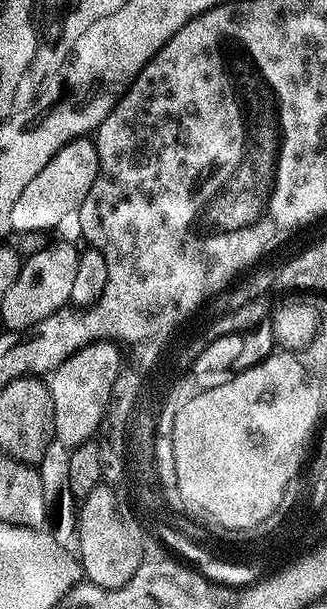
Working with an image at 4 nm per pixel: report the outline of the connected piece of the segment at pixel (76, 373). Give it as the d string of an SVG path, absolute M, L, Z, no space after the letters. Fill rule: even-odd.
M112 341L91 343L62 361L62 365L47 376L46 382L54 401L55 442L71 449L89 442L99 432L115 378L122 370L119 350L121 348Z

